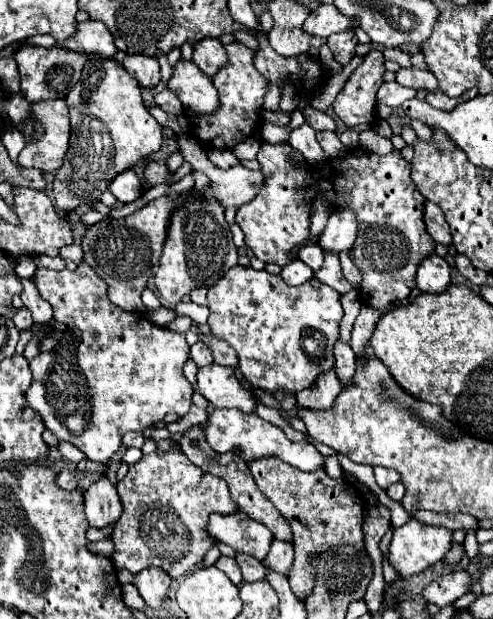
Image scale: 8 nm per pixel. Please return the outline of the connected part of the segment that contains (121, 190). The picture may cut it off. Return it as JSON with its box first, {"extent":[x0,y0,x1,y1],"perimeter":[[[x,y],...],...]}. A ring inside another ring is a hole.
{"extent":[109,169,143,203],"perimeter":[[[129,169],[127,173],[121,173],[119,177],[115,177],[115,181],[111,183],[109,191],[121,203],[131,203],[143,193],[143,181],[137,177],[137,173],[133,169]]]}

